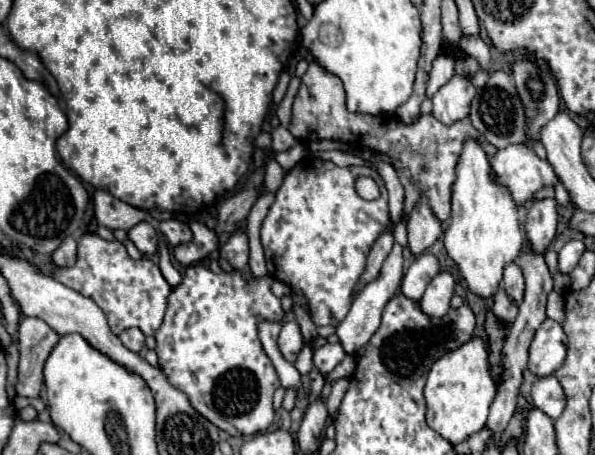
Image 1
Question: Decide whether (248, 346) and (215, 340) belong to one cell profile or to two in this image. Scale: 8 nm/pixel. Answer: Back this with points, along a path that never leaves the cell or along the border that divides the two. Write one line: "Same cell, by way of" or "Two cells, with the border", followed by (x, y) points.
Same cell, by way of (231, 342)

